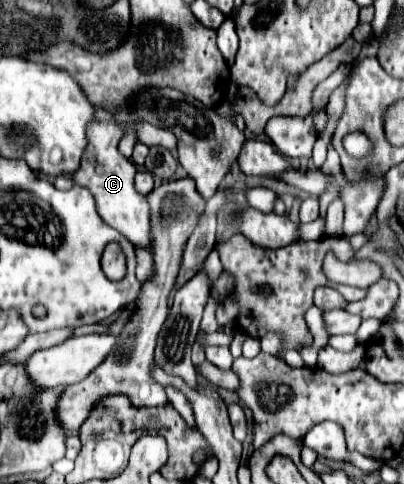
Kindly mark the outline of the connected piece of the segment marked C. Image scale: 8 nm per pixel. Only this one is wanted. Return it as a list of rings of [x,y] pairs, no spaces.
[[[92,120],[88,124],[88,148],[84,150],[84,160],[80,160],[80,168],[72,174],[72,180],[92,192],[96,198],[96,208],[102,220],[116,228],[130,242],[148,248],[150,246],[150,214],[148,202],[134,188],[136,166],[118,152],[118,142],[124,136],[128,124],[120,124],[116,120]]]

